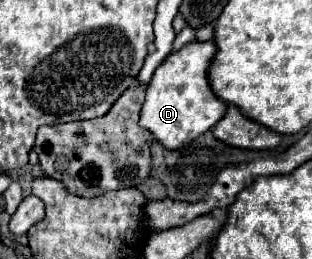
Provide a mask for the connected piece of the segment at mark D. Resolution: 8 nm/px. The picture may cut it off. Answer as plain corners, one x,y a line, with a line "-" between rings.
191,42
183,46
179,52
169,54
159,68
155,70
147,90
145,104
141,110
139,124
147,128
153,138
163,144
167,150
183,148
209,128
213,128
219,118
225,114
227,104
221,102
207,80
207,66
215,54
213,42

